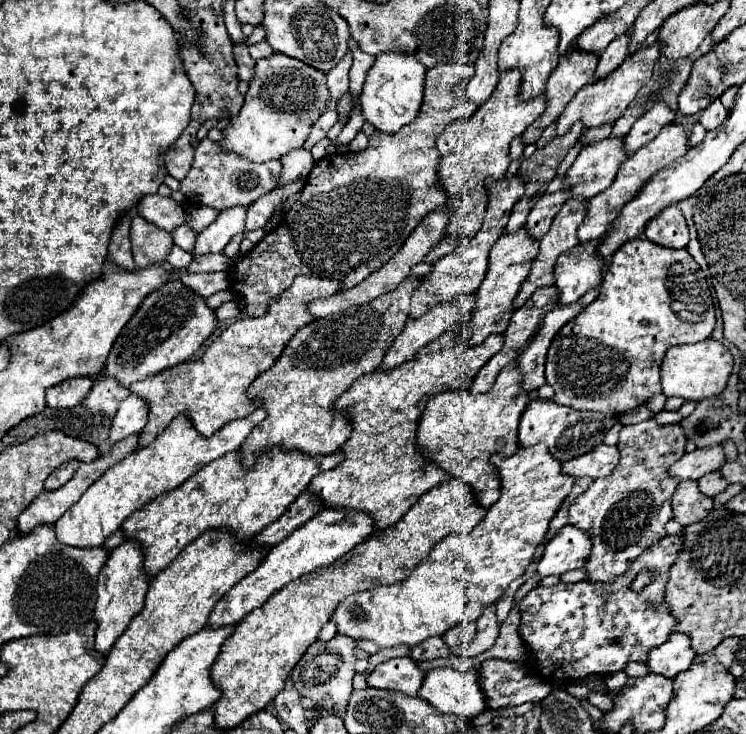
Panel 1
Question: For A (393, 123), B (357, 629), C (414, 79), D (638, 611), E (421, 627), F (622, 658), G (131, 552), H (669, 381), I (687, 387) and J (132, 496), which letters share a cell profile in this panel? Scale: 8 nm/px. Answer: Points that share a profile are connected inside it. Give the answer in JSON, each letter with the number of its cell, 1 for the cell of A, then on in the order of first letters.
{"A":1,"B":2,"C":1,"D":3,"E":2,"F":3,"G":4,"H":5,"I":5,"J":6}

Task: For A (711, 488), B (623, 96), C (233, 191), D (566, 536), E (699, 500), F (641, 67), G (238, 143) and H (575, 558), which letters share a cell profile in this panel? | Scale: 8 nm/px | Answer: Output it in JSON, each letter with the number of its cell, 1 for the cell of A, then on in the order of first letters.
{"A":1,"B":2,"C":3,"D":4,"E":5,"F":2,"G":6,"H":4}

